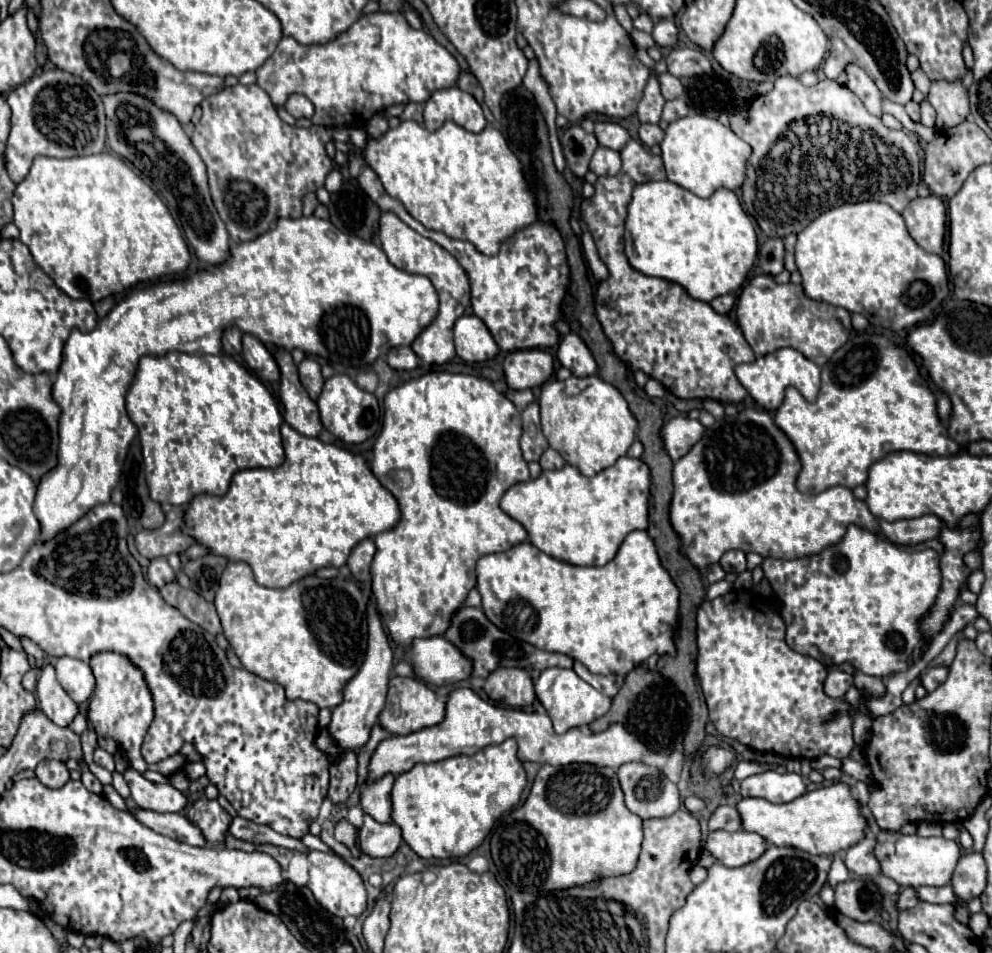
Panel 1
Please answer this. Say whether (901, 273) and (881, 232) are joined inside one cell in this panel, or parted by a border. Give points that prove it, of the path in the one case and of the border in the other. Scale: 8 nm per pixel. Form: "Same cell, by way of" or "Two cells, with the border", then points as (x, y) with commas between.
Same cell, by way of (898, 253)

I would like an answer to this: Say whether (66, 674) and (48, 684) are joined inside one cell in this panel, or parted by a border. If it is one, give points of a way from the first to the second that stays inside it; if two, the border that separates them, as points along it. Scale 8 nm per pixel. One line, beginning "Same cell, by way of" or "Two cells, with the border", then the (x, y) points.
Two cells, with the border (53, 662), (57, 680), (59, 680), (61, 686), (65, 689), (65, 692), (69, 694), (71, 700), (73, 700), (73, 702), (76, 702), (81, 707)

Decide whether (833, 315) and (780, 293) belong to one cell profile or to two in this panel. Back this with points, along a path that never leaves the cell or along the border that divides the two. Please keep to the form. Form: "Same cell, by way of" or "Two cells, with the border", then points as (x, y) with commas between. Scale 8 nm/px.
Same cell, by way of (806, 303)

